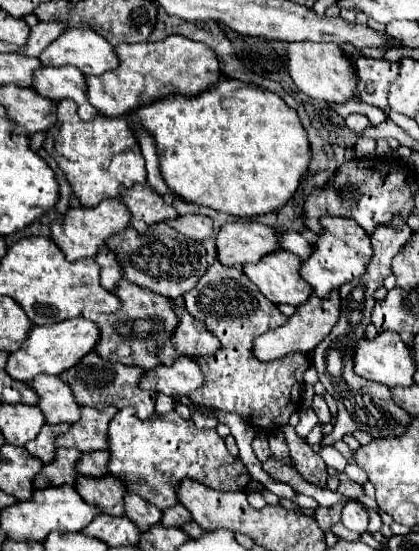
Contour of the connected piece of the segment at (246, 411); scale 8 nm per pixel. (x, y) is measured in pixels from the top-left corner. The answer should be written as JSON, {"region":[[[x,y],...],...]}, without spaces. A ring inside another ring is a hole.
{"region":[[[214,262],[206,274],[200,278],[200,282],[184,294],[184,308],[220,340],[220,350],[202,356],[192,358],[202,374],[204,384],[190,392],[188,398],[194,404],[226,410],[240,414],[244,422],[248,422],[254,430],[262,428],[266,432],[280,430],[288,424],[288,418],[300,408],[302,400],[302,386],[304,386],[304,370],[310,366],[310,360],[301,353],[288,354],[276,362],[260,362],[252,358],[252,342],[256,336],[282,326],[288,318],[280,314],[278,306],[268,302],[244,278],[244,272],[240,268],[226,268],[220,266],[220,262]]]}

